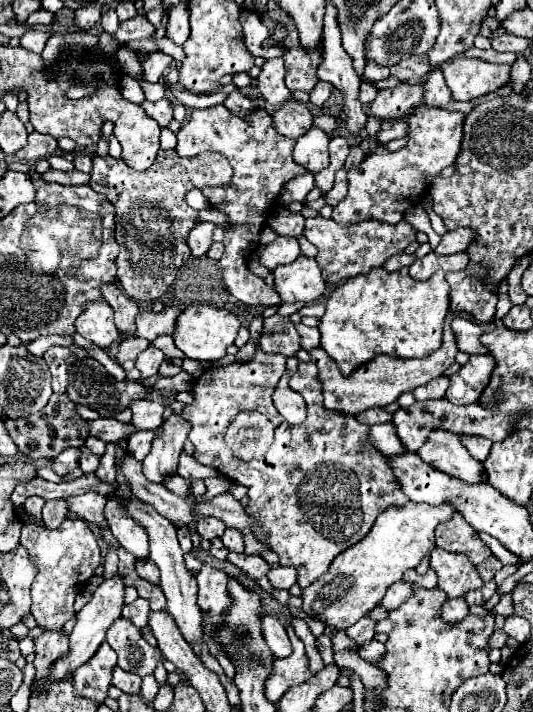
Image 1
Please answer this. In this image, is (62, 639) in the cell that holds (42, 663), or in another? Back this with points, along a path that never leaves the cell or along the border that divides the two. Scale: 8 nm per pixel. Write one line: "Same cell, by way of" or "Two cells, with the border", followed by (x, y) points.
Same cell, by way of (54, 652)

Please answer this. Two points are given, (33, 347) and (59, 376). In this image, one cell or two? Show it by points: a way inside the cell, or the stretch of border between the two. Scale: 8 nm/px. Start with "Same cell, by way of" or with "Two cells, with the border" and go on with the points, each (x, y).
Two cells, with the border (44, 357), (44, 354), (52, 346), (70, 347), (73, 343)

